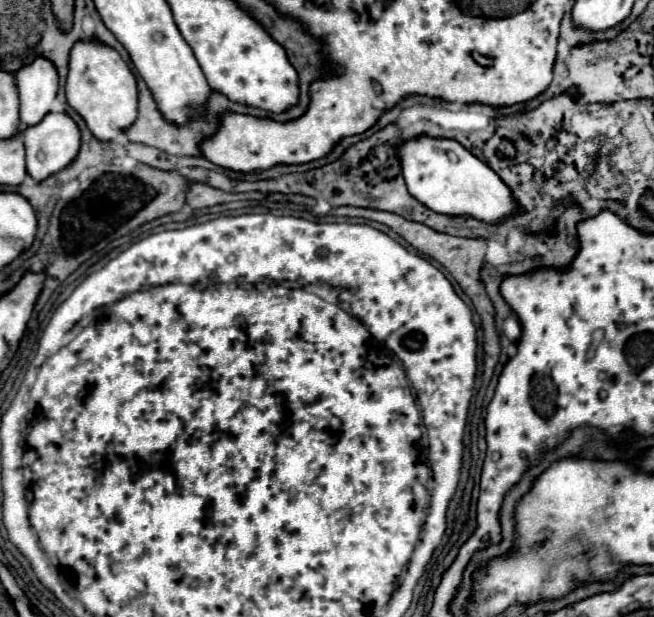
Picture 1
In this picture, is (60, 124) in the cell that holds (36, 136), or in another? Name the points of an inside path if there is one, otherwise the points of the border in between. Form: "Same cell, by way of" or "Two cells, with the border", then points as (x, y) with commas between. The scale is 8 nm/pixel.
Same cell, by way of (48, 129)

